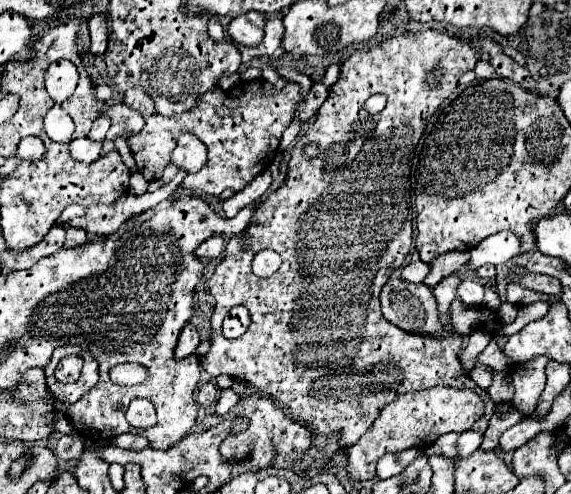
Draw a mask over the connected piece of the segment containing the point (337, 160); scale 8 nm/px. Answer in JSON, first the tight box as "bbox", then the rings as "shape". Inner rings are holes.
{"bbox":[200,29,494,475],"shape":[[[434,29],[392,37],[370,51],[350,55],[342,63],[340,77],[330,89],[328,99],[318,109],[314,123],[310,123],[302,137],[296,139],[288,161],[286,181],[256,205],[248,229],[228,239],[224,259],[208,279],[208,291],[216,305],[212,313],[212,347],[200,363],[210,377],[226,373],[232,379],[240,379],[248,383],[252,391],[270,397],[280,407],[288,407],[296,421],[308,425],[316,446],[304,457],[292,461],[292,471],[298,475],[304,475],[310,469],[318,453],[330,461],[336,451],[348,449],[356,443],[374,423],[384,405],[412,389],[428,389],[434,385],[472,389],[482,397],[486,407],[482,429],[474,431],[484,433],[488,427],[494,401],[470,379],[468,373],[464,373],[460,365],[458,353],[464,337],[460,333],[442,337],[406,333],[384,319],[378,301],[380,289],[392,271],[404,265],[412,245],[410,167],[402,161],[412,157],[426,127],[426,117],[430,117],[456,89],[458,77],[474,69],[476,61],[476,51],[468,41],[446,33],[434,33]],[[432,75],[436,75],[436,83],[428,81]],[[372,93],[384,93],[388,97],[386,107],[376,115],[364,111],[364,101]],[[310,141],[320,147],[320,153],[314,159],[302,157],[302,147]],[[264,249],[277,251],[282,257],[282,265],[274,275],[262,279],[252,273],[252,260]],[[236,305],[244,305],[250,311],[252,323],[242,337],[226,339],[222,335],[222,319]],[[334,431],[340,431],[342,439],[338,443],[328,443],[324,437]]]}

